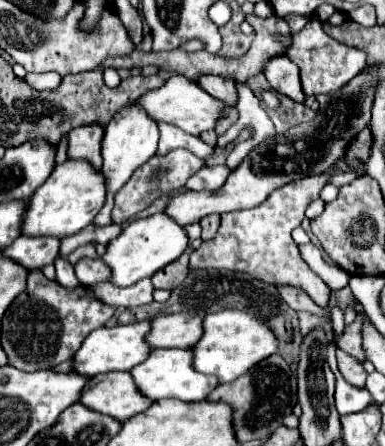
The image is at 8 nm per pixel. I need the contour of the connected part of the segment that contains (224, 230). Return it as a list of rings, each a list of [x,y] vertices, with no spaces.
[[[339,160],[331,170],[307,176],[297,182],[289,182],[283,188],[275,190],[261,206],[251,210],[239,210],[239,212],[227,212],[221,214],[221,226],[217,230],[217,236],[203,242],[197,250],[191,252],[189,266],[191,268],[223,268],[223,270],[235,270],[235,272],[247,272],[253,278],[265,282],[265,284],[289,284],[303,288],[315,304],[321,308],[327,308],[329,302],[329,286],[303,262],[299,256],[297,244],[291,238],[291,232],[301,226],[305,218],[305,208],[311,200],[319,198],[319,192],[329,182],[333,174],[339,172],[357,172],[363,168],[363,162],[347,162]]]

